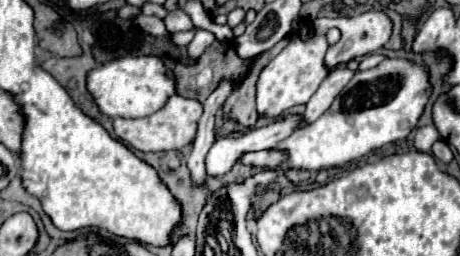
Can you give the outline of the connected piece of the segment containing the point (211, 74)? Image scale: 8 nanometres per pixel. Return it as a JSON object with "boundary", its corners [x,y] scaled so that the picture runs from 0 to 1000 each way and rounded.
{"boundary":[[[472,156],[433,219],[428,250],[402,258],[367,227],[354,234],[385,297],[385,367],[437,398],[467,352],[480,305],[524,313],[541,266],[541,242],[515,227],[507,164]]]}

